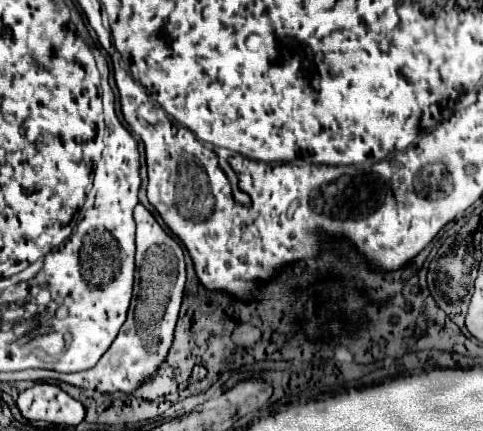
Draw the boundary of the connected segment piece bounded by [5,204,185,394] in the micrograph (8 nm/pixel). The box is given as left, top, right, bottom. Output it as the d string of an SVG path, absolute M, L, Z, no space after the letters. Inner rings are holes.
M137 204L135 208L135 224L137 224L137 274L133 300L129 306L129 314L125 324L119 330L119 336L111 344L111 348L101 356L95 368L75 374L63 374L53 370L21 370L21 372L5 372L5 380L61 380L79 388L93 388L99 392L133 392L143 380L151 378L153 370L165 360L167 350L173 340L173 328L179 316L179 306L183 300L185 288L185 260L179 242L167 234L161 224L153 218L153 214ZM143 320L143 332L139 322Z

